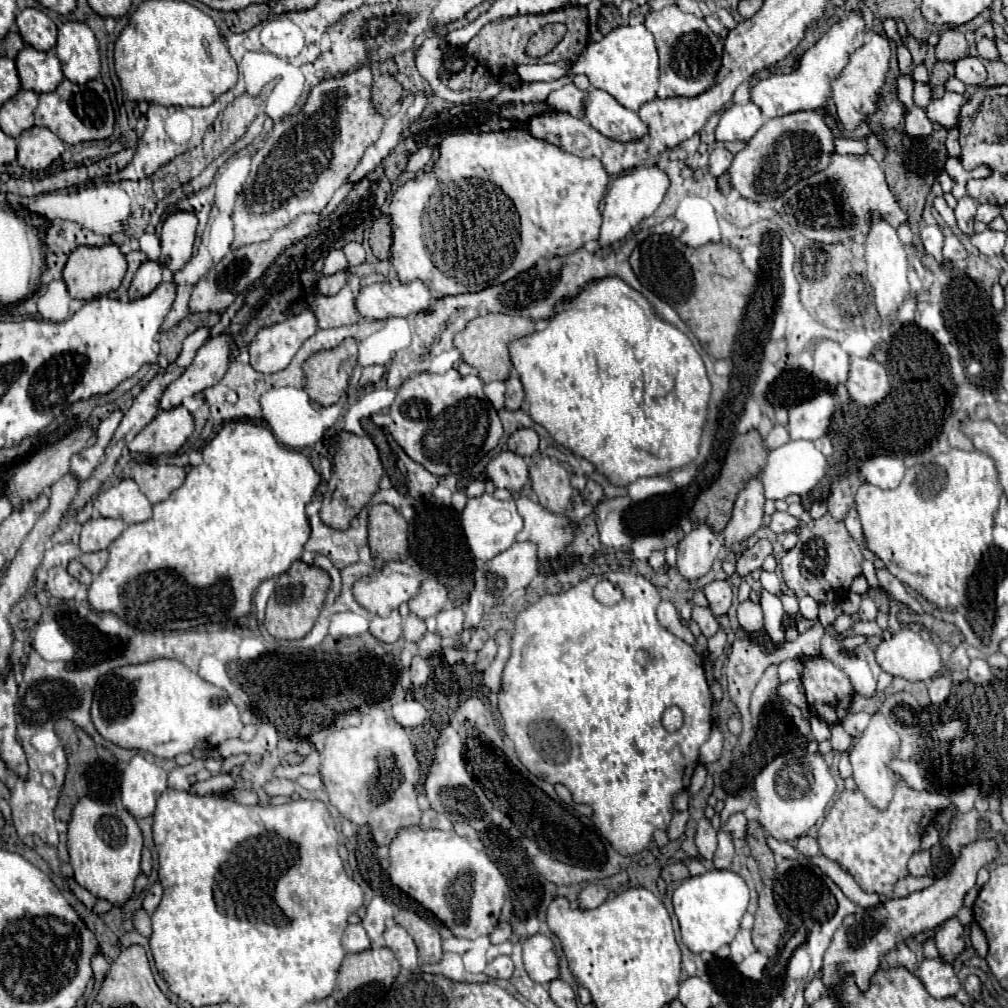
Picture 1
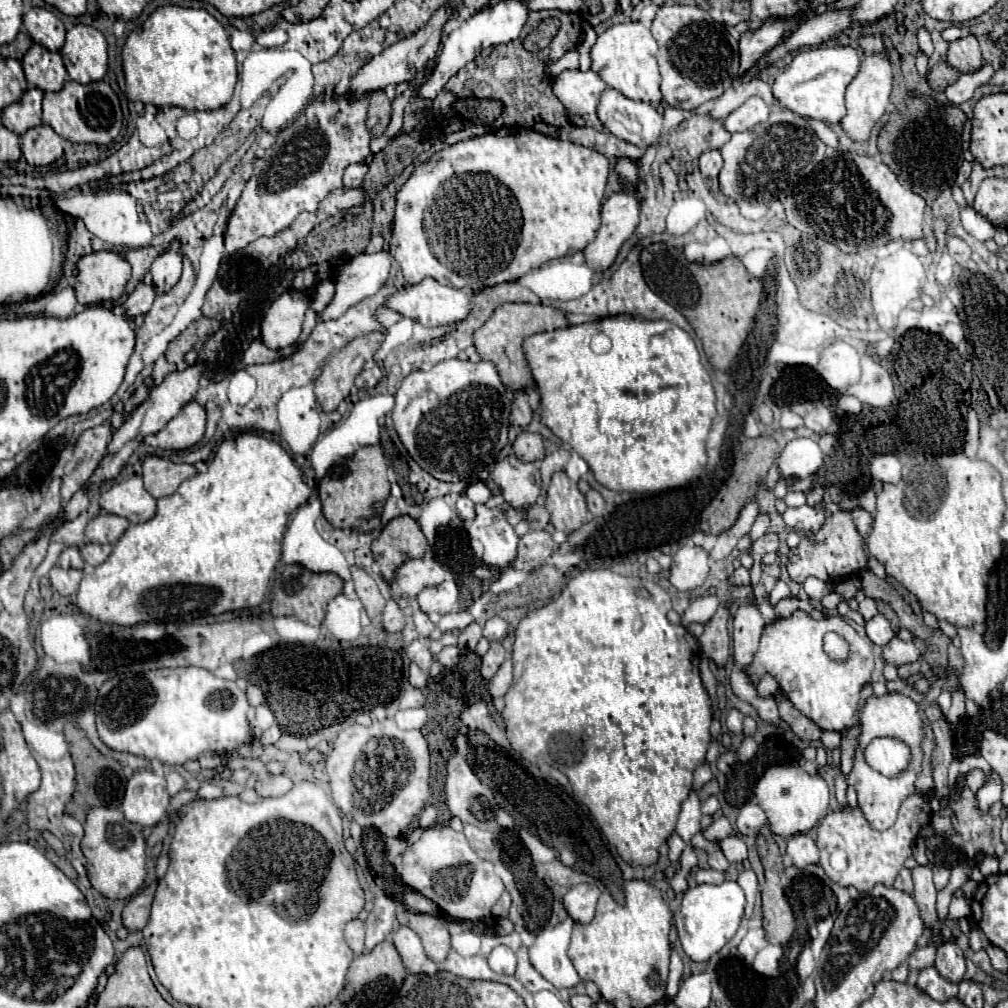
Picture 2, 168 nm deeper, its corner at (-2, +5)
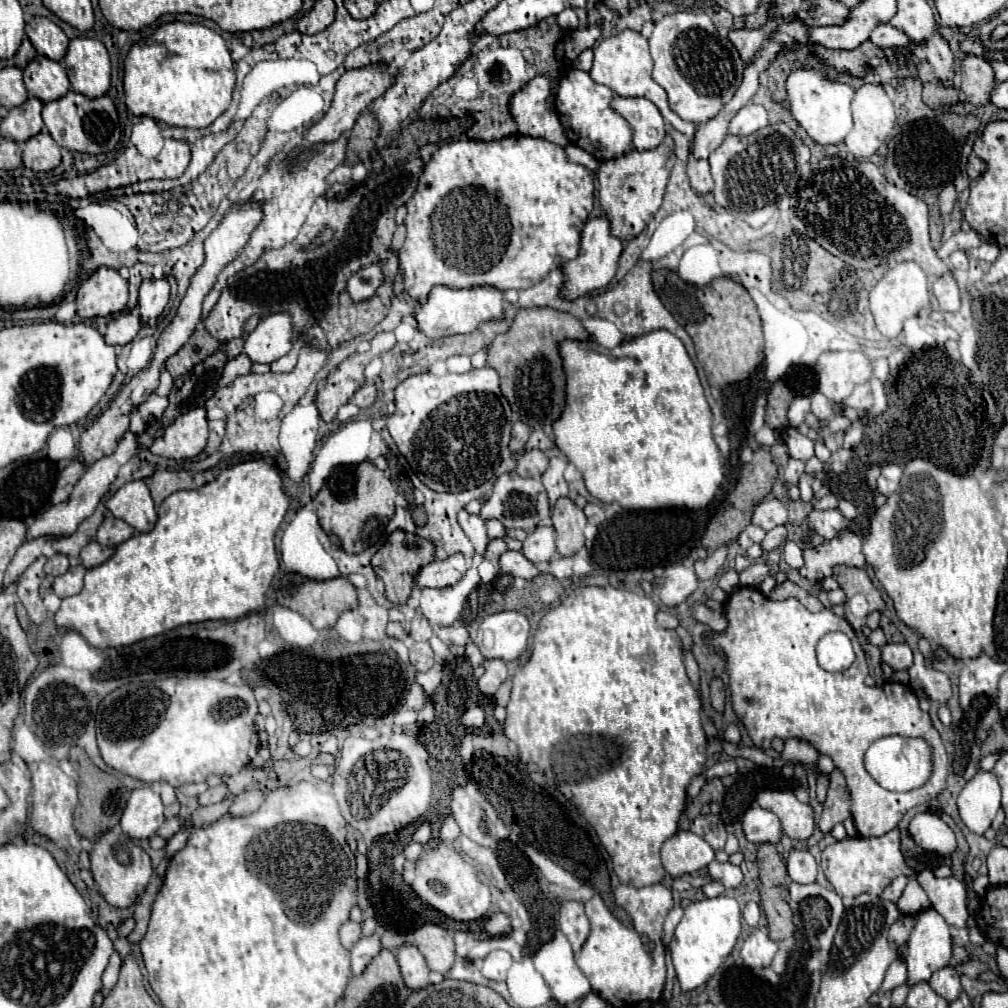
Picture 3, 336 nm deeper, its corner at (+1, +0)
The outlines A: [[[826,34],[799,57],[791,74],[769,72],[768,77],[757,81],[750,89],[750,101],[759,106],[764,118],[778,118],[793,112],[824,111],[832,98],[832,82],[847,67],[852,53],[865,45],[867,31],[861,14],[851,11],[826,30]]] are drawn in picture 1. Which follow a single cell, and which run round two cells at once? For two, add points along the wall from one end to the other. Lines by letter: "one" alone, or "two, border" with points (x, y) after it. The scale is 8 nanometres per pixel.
A: one

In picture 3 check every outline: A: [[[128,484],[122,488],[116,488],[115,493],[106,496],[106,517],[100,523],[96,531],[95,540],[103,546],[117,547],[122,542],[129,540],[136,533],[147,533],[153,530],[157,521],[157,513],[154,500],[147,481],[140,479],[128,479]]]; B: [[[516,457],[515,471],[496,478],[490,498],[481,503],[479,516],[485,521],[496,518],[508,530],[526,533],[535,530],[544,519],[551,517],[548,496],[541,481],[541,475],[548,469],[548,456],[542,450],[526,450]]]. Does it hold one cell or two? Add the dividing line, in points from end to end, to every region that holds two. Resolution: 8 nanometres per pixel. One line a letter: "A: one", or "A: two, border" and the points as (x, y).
A: two, border (108, 514), (110, 513), (115, 517), (123, 519), (137, 532)
B: two, border (514, 471), (523, 476), (537, 475), (540, 477)

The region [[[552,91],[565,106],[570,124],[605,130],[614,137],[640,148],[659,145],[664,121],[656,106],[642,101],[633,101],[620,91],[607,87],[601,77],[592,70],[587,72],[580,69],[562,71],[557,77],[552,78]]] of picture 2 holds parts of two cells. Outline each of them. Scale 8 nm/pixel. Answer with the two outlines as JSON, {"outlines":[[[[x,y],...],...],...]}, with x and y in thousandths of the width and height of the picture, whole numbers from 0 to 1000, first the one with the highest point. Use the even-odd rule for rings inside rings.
{"outlines":[[[[562,69],[548,77],[549,93],[561,105],[565,123],[592,129],[598,129],[592,117],[592,106],[601,86],[587,69]]],[[[601,86],[595,96],[592,106],[592,117],[600,131],[604,131],[609,136],[618,138],[618,140],[635,147],[654,144],[655,134],[657,134],[659,128],[657,113],[652,110],[651,105],[637,100],[628,100],[606,86]]]]}

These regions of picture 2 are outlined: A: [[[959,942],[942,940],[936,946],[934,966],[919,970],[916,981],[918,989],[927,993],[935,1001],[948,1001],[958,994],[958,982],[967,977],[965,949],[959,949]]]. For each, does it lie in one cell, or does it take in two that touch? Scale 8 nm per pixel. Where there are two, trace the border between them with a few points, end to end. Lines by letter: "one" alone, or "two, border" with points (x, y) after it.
A: two, border (934, 965), (943, 976), (957, 982)

